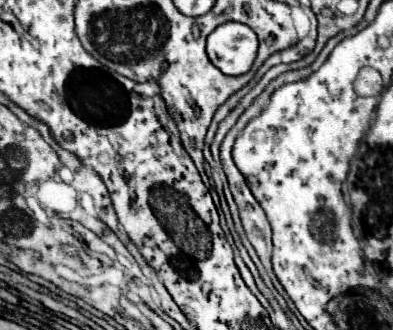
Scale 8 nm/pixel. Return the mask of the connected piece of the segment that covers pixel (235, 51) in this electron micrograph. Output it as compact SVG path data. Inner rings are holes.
M226 22L208 36L206 50L214 66L228 76L236 76L250 70L258 52L258 38L246 24Z

